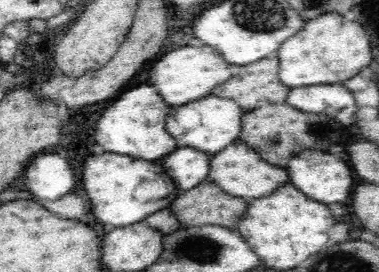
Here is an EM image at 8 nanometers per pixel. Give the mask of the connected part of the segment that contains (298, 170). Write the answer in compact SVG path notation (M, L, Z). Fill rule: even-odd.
M309 149L299 151L295 157L287 164L287 174L289 181L297 185L297 189L303 191L309 199L315 199L319 203L345 203L351 199L351 193L359 182L355 177L347 161L331 155L331 153L321 153L321 151L310 151Z

